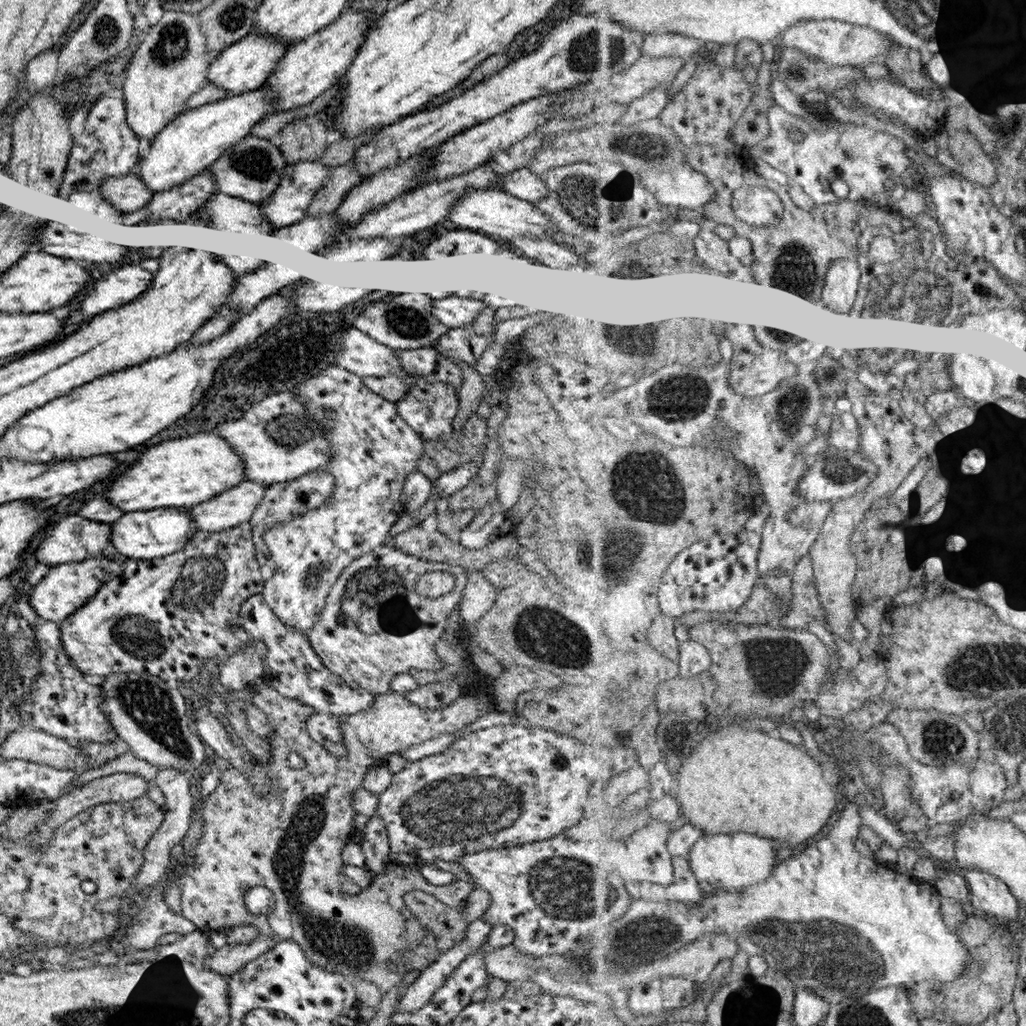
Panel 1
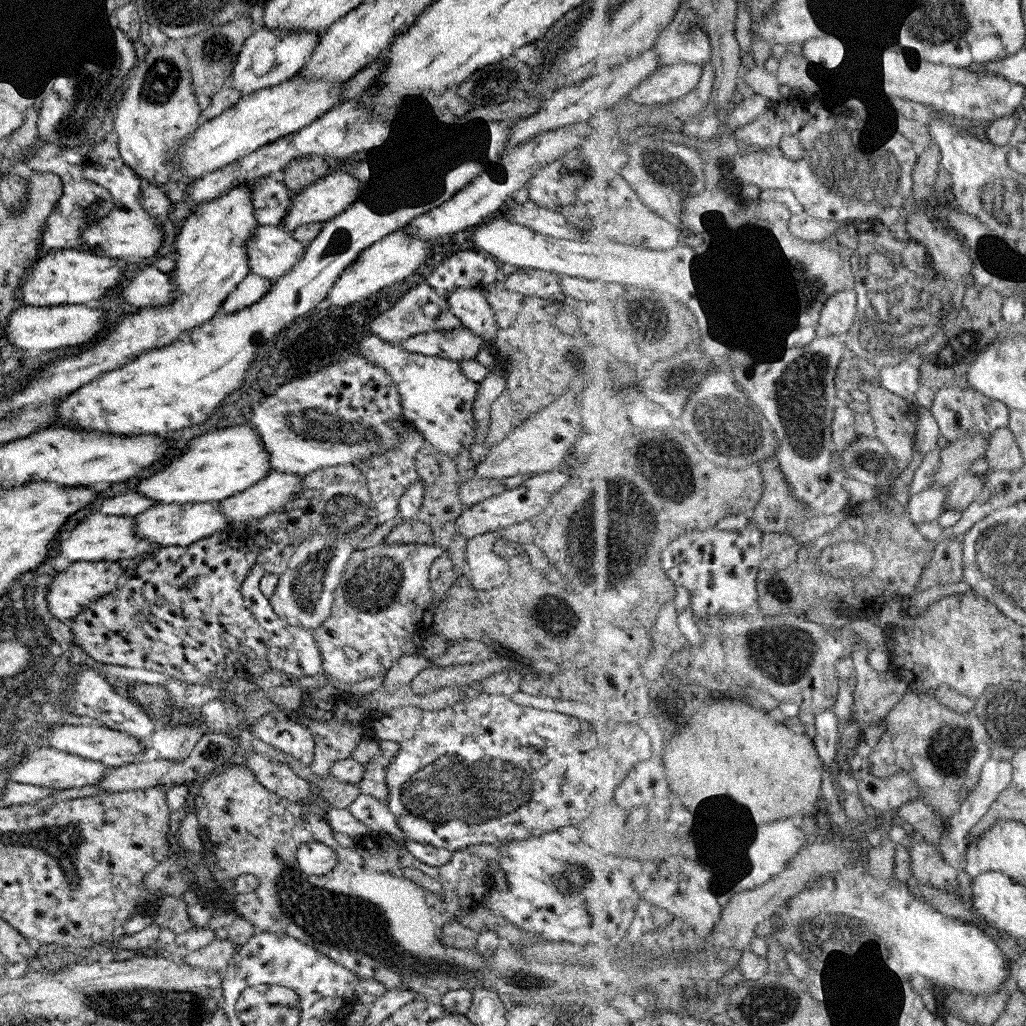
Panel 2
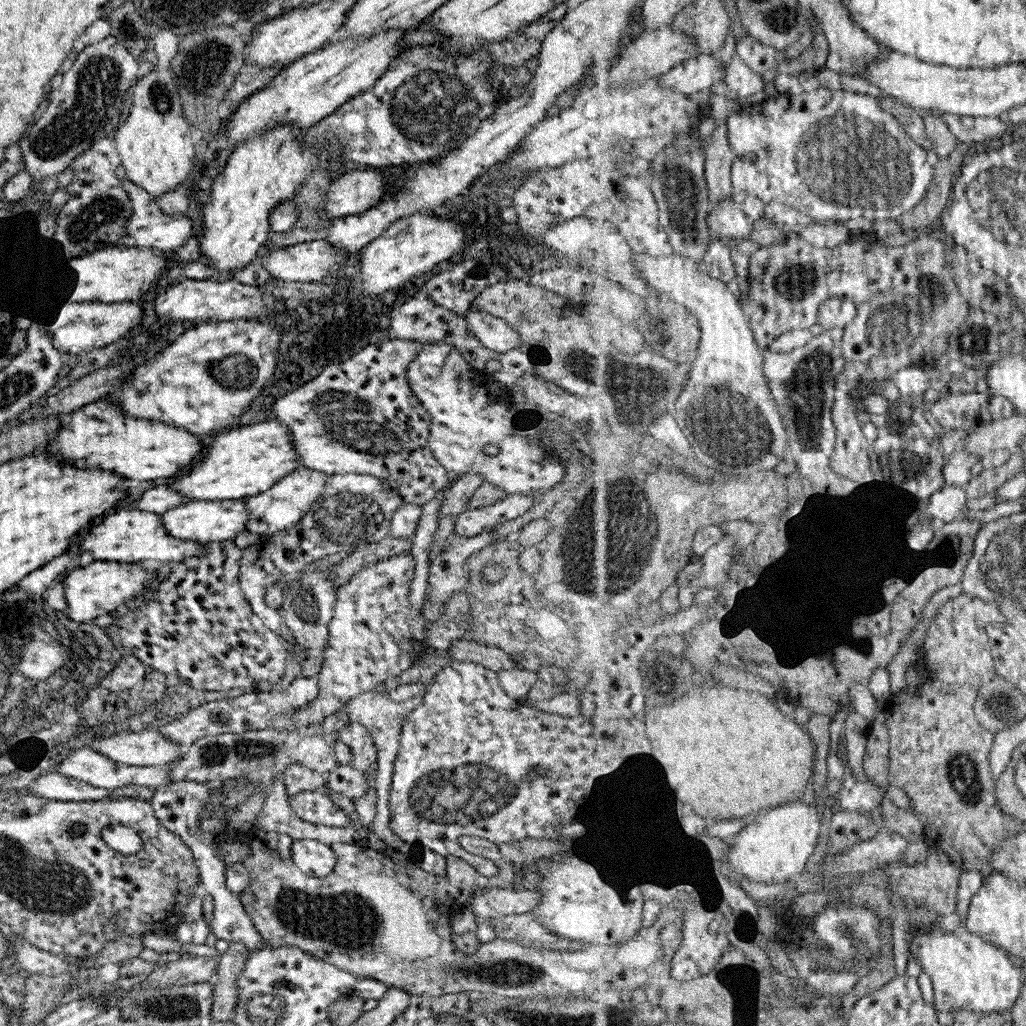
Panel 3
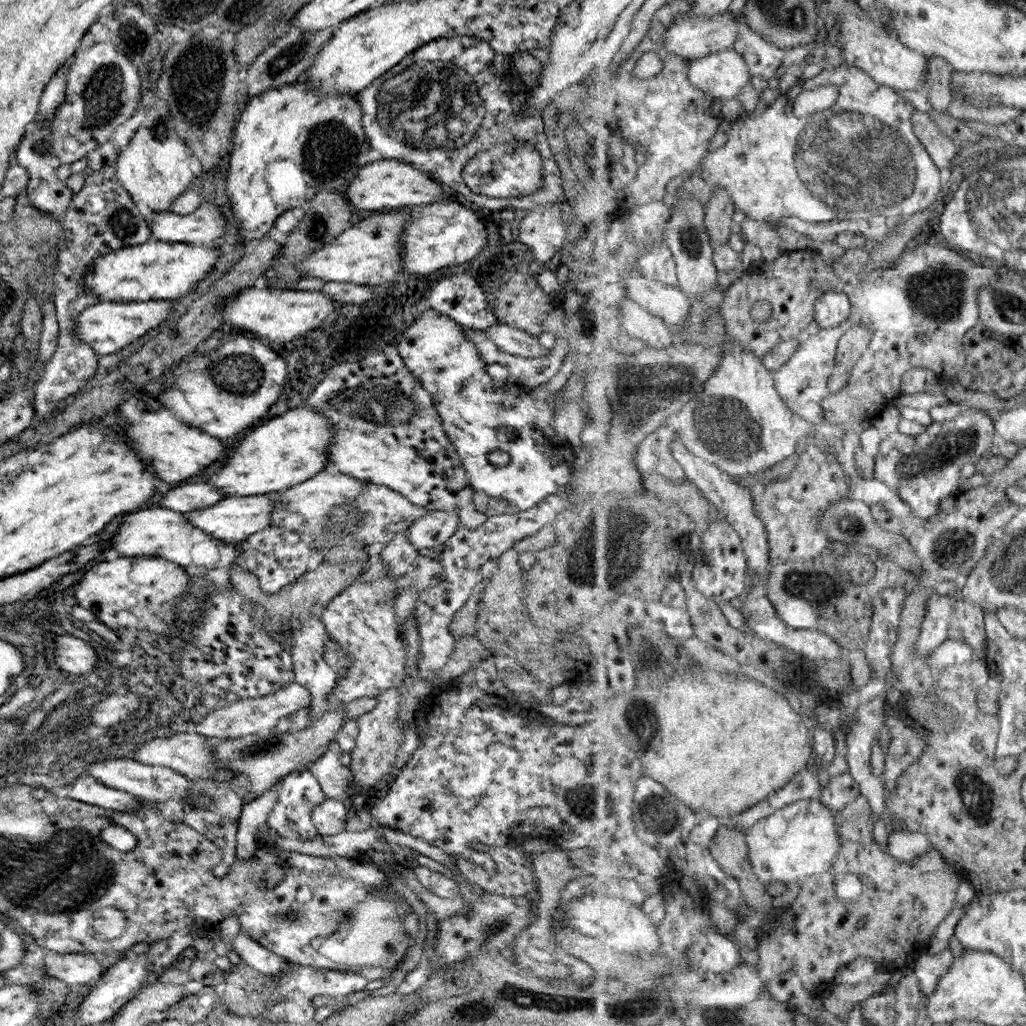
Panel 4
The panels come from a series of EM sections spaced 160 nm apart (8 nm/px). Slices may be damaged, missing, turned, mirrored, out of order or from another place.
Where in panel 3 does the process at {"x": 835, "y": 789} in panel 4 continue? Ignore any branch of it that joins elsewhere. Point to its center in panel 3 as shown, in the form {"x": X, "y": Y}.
{"x": 856, "y": 795}

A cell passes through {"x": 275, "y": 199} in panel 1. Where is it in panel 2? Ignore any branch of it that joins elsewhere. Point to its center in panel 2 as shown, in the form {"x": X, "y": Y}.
{"x": 319, "y": 203}

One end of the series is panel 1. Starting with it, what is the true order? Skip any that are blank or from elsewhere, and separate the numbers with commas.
1, 2, 3, 4

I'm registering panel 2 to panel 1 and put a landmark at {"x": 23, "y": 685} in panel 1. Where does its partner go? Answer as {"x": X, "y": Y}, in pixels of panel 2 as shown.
{"x": 25, "y": 676}

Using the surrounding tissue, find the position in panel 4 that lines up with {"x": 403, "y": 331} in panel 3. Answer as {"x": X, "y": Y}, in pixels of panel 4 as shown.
{"x": 403, "y": 331}

